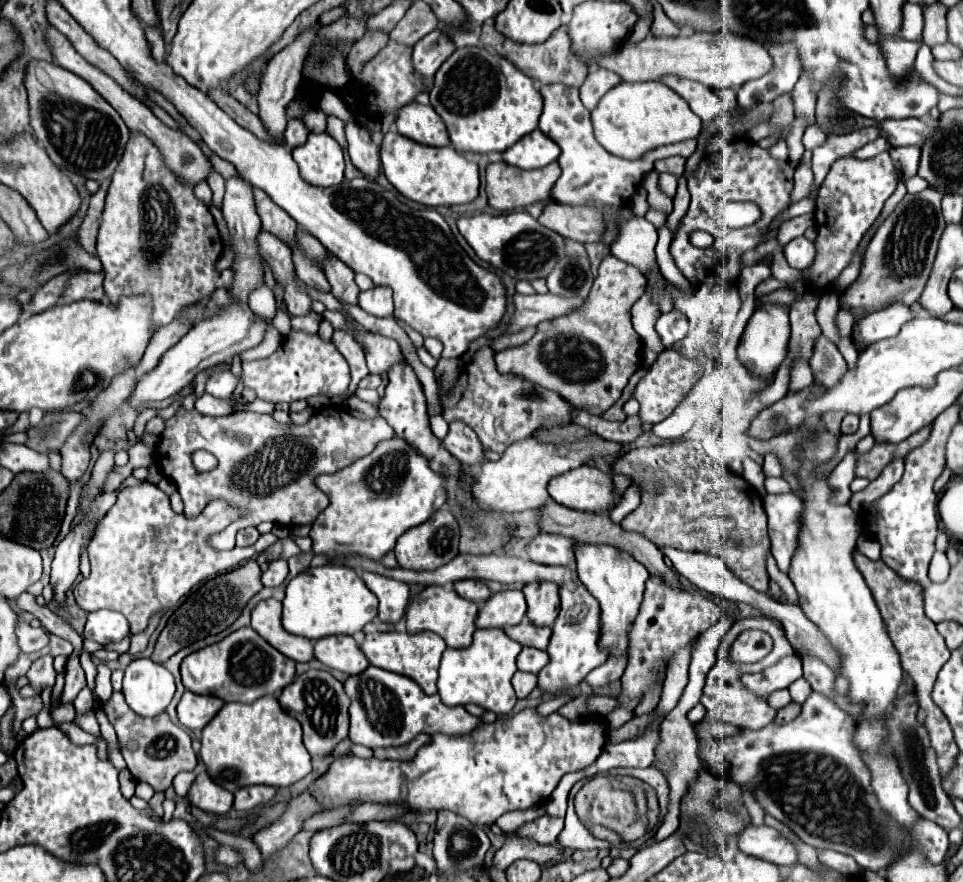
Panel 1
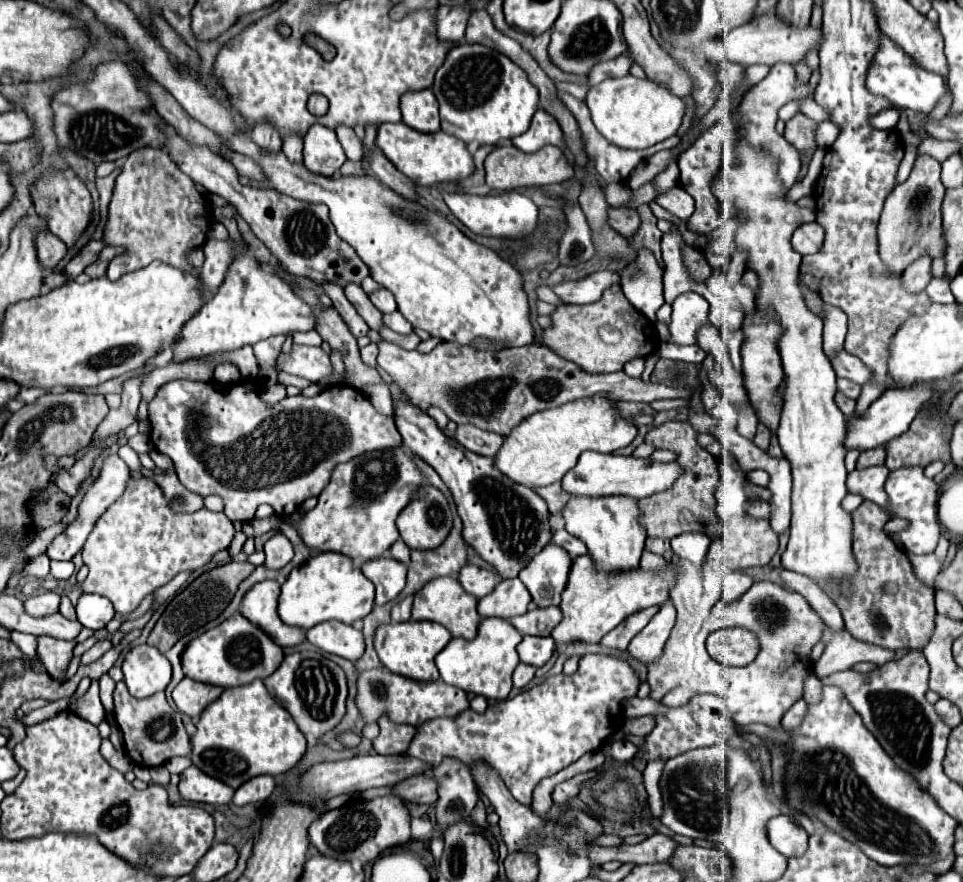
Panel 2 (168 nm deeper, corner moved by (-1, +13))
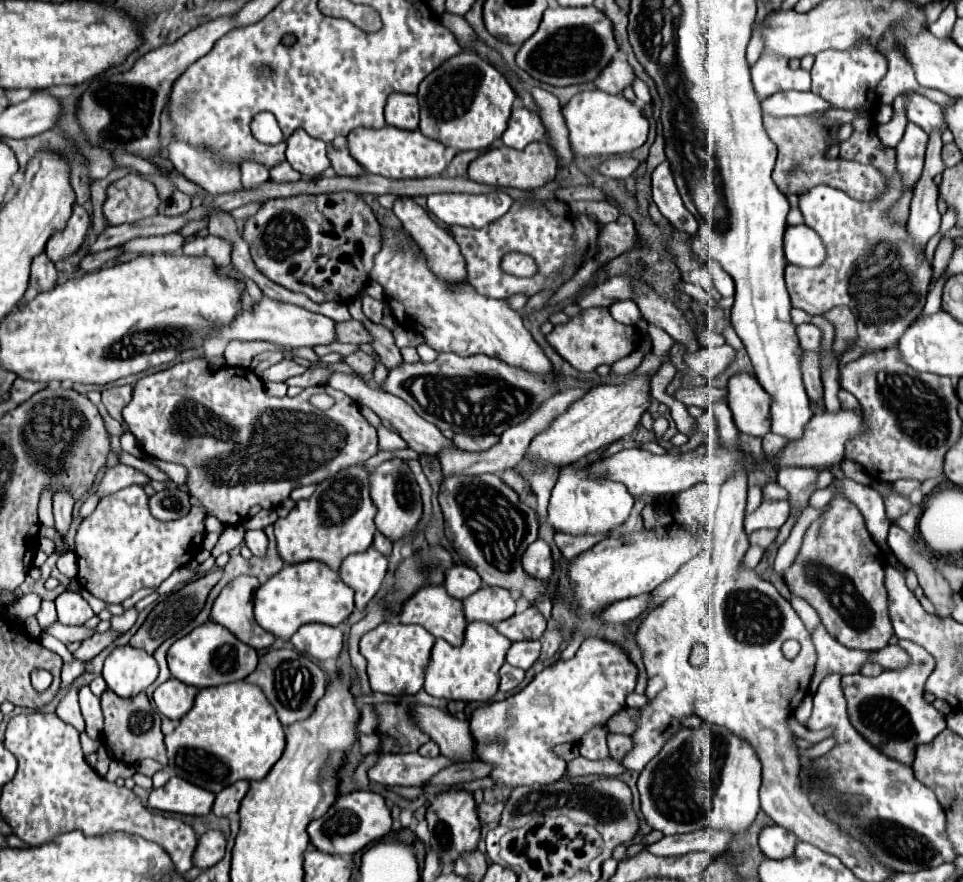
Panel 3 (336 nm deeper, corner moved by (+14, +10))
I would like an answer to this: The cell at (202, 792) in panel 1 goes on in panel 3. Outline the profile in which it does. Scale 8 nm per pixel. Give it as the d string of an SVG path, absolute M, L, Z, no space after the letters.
M170 778L162 788L152 788L146 806L154 810L174 812L174 814L190 814L190 816L206 816L212 810L214 794L208 790L200 790L182 778Z

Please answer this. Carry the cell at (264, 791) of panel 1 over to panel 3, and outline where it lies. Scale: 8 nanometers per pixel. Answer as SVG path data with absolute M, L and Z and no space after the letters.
M244 780L234 782L232 786L228 786L216 794L216 802L214 802L212 812L216 816L228 816L228 814L238 812L240 800L246 796L246 792L248 792L248 782L244 782Z

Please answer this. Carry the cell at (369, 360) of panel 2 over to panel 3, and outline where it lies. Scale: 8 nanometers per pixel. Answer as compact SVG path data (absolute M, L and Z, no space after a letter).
M354 352L354 354L346 356L346 364L348 364L350 368L354 368L354 370L356 370L360 376L364 376L364 374L374 372L376 360L374 360L372 356L364 354L364 352Z

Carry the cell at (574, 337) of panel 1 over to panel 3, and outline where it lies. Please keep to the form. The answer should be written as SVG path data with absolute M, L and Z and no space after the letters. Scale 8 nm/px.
M590 308L582 310L580 316L570 318L570 322L554 326L552 334L546 336L548 342L554 346L554 350L570 362L578 372L592 372L600 364L612 364L636 350L640 342L640 332L632 326L620 326L610 314L608 308Z

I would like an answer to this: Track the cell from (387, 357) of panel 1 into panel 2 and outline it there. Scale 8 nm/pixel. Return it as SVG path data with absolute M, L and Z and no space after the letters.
M379 341L377 363L383 367L397 385L409 395L409 399L427 411L431 405L441 407L455 423L471 423L479 429L493 431L507 437L511 429L537 411L553 409L577 399L589 399L605 395L615 401L643 401L655 399L687 399L691 393L683 389L671 389L665 385L643 383L631 379L623 371L619 373L585 373L575 363L559 359L551 349L531 343L525 347L509 347L499 353L475 351L469 345L439 343L431 353L407 351L395 343Z

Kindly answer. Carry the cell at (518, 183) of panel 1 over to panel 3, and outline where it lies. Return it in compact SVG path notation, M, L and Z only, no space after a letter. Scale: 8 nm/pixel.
M544 140L528 144L524 150L514 150L508 146L490 148L484 154L480 154L476 160L470 162L468 176L474 182L490 184L490 186L512 186L520 190L534 190L548 182L552 182L558 174L558 158L552 146L548 146Z

